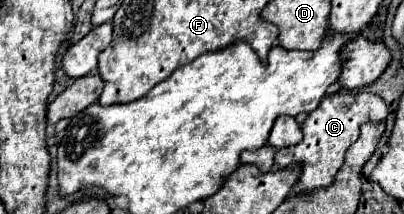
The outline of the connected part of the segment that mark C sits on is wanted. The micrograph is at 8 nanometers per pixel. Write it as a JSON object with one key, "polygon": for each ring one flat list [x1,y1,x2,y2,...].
{"polygon":[[338,92,332,96,322,98,320,106,308,114,308,118,302,124,304,138,296,146,280,148,274,156,274,164,278,168,286,168,290,164,300,166,300,178,298,184,304,184,296,194,298,196,310,196,314,190,328,188,334,182,336,172,340,170,344,162,344,154,350,148,352,142,356,142,360,134,360,126,364,122,384,122,388,116,388,106,384,100,376,94,360,92,360,94,350,94,350,92]]}

